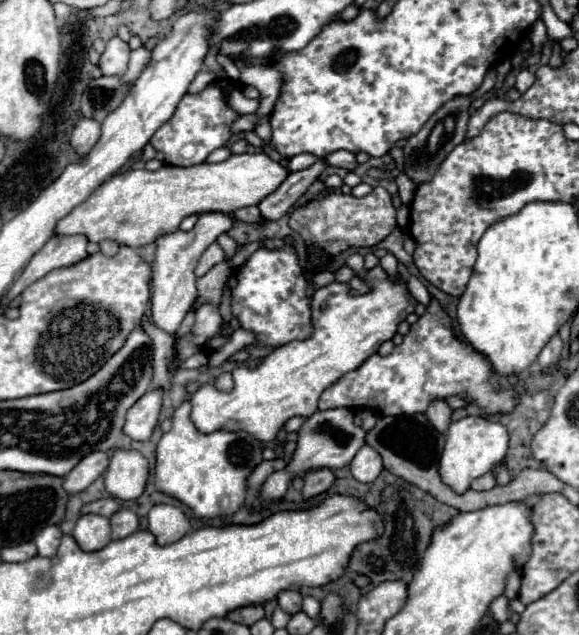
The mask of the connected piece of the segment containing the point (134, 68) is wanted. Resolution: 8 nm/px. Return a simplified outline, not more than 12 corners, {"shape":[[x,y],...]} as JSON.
{"shape":[[140,46],[132,50],[124,80],[140,76],[142,68],[150,58],[150,50]]}

